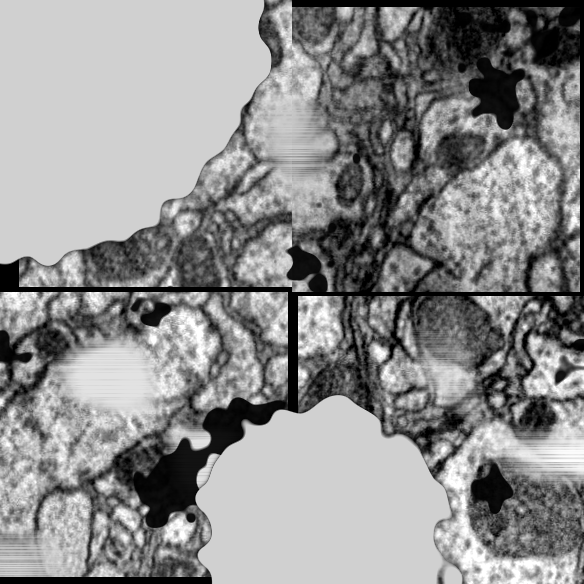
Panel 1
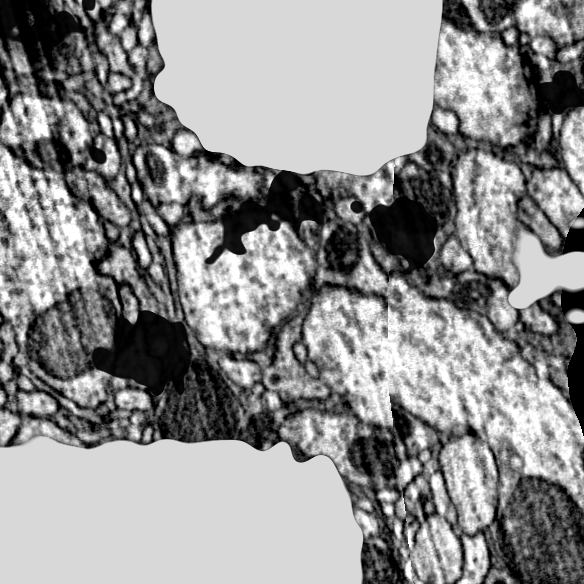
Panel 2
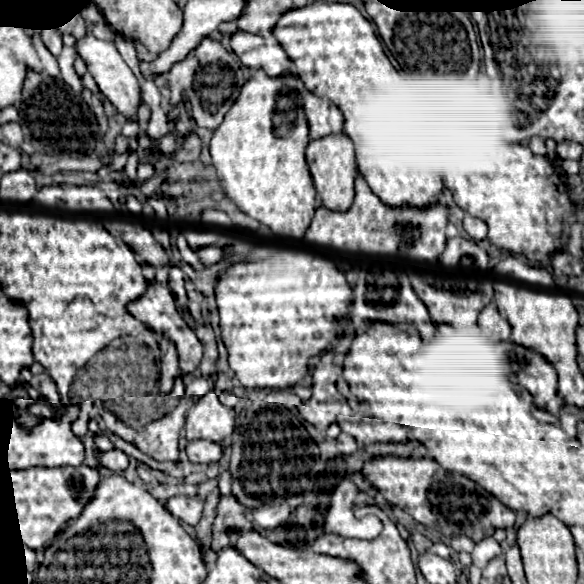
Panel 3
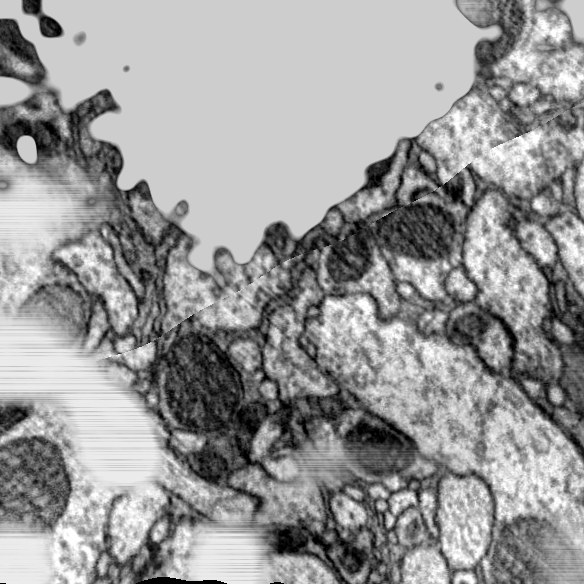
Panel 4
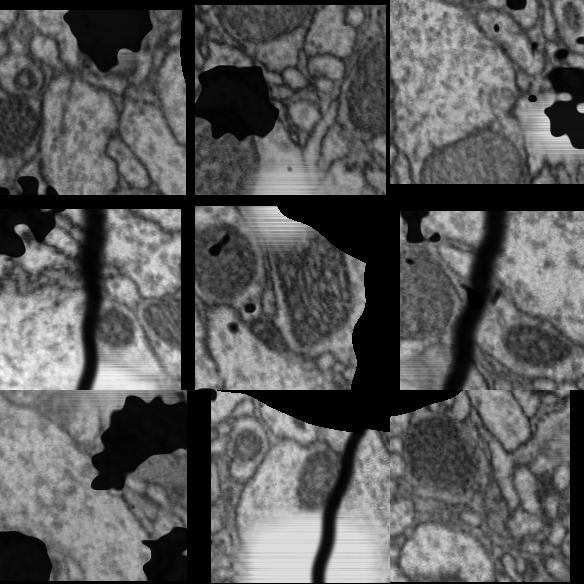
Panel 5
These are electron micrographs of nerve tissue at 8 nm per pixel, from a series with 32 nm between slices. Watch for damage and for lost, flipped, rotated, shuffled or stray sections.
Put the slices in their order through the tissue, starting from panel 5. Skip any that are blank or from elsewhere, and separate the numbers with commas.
5, 2, 3, 1, 4

